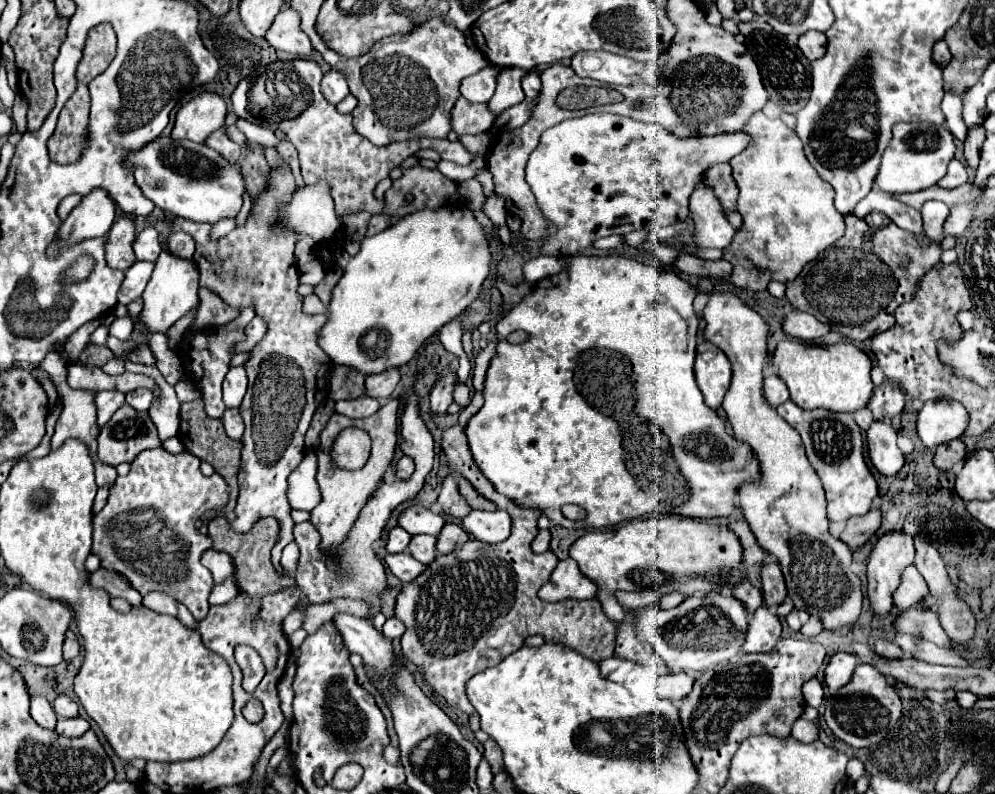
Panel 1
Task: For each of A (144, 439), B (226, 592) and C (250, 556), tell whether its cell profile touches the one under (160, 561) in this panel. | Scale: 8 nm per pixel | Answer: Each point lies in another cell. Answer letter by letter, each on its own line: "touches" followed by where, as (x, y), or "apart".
A: touches (146, 449)
B: touches (209, 594)
C: touches (211, 537)

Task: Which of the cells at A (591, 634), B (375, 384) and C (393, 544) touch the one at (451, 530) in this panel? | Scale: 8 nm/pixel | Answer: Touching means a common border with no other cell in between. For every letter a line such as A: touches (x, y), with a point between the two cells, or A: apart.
A: touches (455, 550)
B: apart
C: apart

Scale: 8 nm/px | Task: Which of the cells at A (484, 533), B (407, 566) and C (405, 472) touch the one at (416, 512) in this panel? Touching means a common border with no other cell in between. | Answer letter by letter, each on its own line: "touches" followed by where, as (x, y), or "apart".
A: apart
B: apart
C: apart

